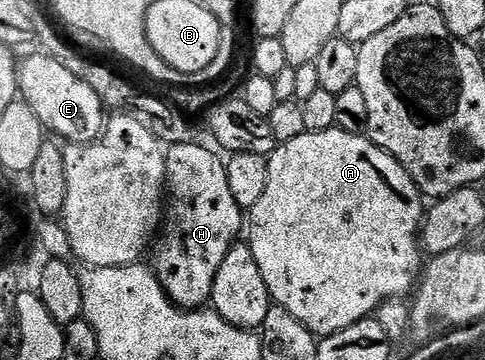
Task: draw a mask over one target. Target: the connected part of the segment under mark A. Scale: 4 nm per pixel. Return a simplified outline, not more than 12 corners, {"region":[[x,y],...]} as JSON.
{"region":[[344,130],[271,151],[249,245],[316,336],[421,277],[425,198]]}

